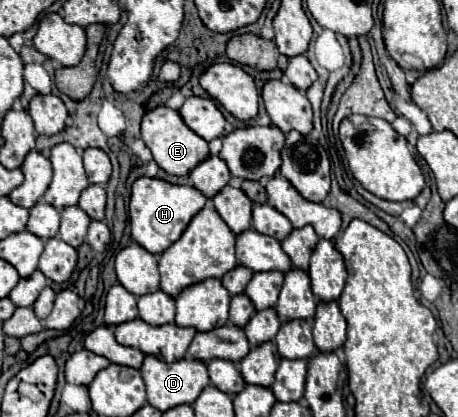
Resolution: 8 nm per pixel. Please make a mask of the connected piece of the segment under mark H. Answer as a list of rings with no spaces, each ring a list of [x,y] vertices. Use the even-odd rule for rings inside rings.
[[[139,177],[133,183],[131,201],[129,201],[129,227],[131,237],[143,249],[153,255],[161,255],[167,247],[171,247],[187,229],[191,219],[205,207],[207,199],[191,185],[171,185],[163,179]]]

